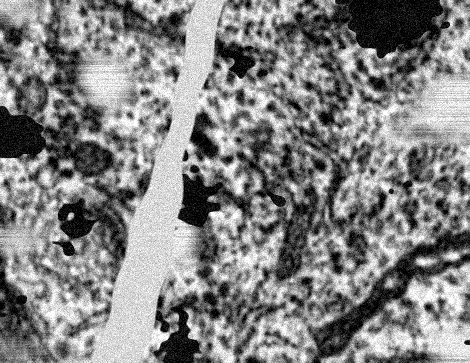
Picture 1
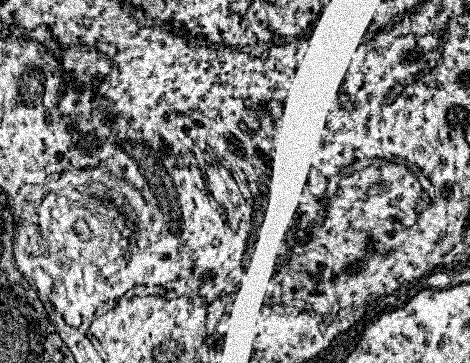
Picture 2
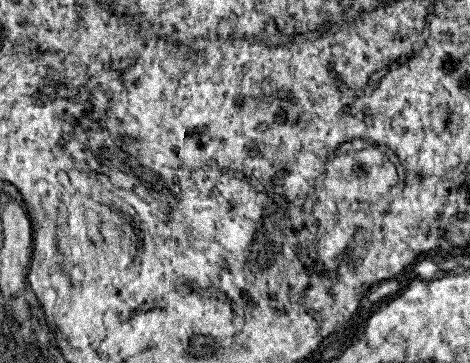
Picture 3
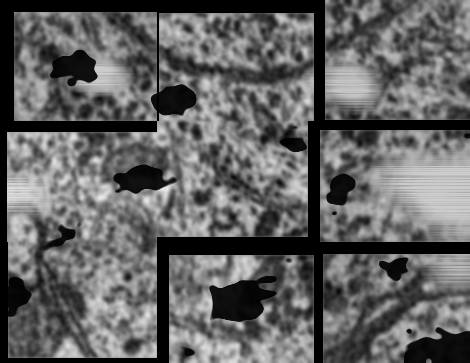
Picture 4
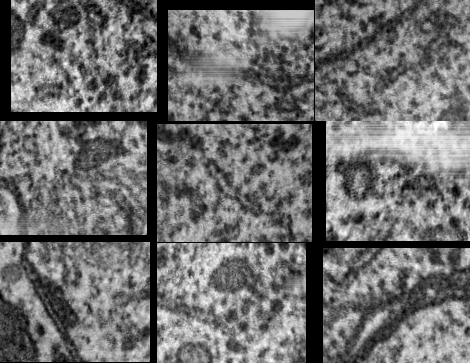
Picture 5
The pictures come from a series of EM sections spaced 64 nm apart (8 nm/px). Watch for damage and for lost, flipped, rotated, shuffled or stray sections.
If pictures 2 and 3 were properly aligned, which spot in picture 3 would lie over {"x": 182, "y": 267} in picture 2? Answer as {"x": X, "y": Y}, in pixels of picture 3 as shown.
{"x": 195, "y": 252}

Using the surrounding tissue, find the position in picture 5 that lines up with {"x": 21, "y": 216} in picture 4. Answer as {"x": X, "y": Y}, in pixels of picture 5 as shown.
{"x": 3, "y": 192}

